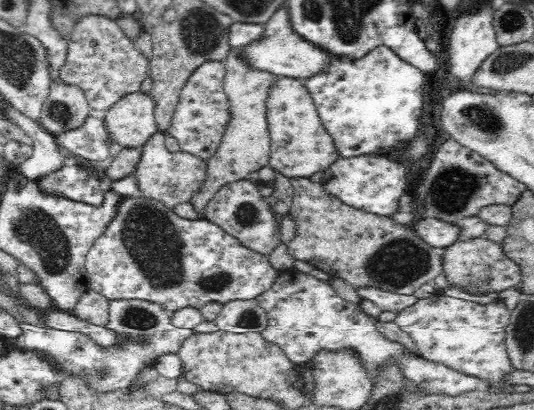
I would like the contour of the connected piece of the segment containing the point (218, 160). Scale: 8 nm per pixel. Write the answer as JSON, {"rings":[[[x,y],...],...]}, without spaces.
{"rings":[[[232,48],[228,56],[224,59],[225,78],[223,88],[229,100],[229,109],[231,110],[231,119],[225,128],[218,150],[207,160],[206,178],[196,190],[189,203],[196,209],[198,216],[196,218],[204,218],[205,206],[208,201],[224,186],[232,182],[246,179],[250,172],[260,170],[263,166],[269,164],[269,156],[271,153],[271,138],[267,123],[267,99],[268,93],[272,90],[272,86],[277,82],[277,76],[268,71],[259,71],[252,69],[248,62],[244,62],[242,55],[243,50]]]}

